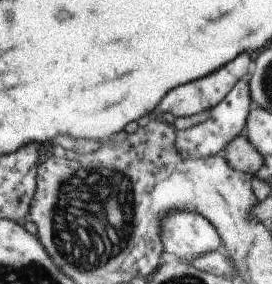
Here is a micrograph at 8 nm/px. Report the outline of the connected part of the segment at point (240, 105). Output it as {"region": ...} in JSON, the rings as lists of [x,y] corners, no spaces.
{"region":[[[245,76],[235,82],[235,86],[209,110],[207,119],[184,130],[174,131],[173,148],[181,158],[203,158],[217,154],[225,149],[225,146],[243,131],[245,120],[251,106],[251,96],[247,88],[248,77]]]}

